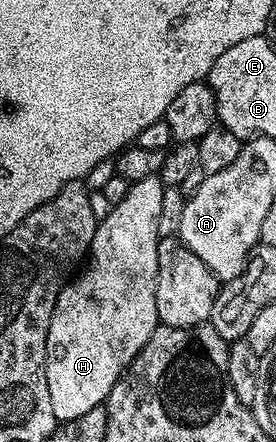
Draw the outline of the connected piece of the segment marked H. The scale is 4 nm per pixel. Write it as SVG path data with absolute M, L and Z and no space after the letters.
M87 261L83 270L85 271L81 277L76 276L73 280L70 280L60 292L56 301L52 330L50 331L50 336L48 336L48 374L51 409L54 410L58 422L74 420L77 417L81 417L84 413L87 413L88 410L102 406L108 400L111 389L117 384L129 364L132 363L134 357L142 351L143 345L147 343L151 334L154 333L159 326L158 311L156 309L158 269L153 267L153 263L90 263Z

